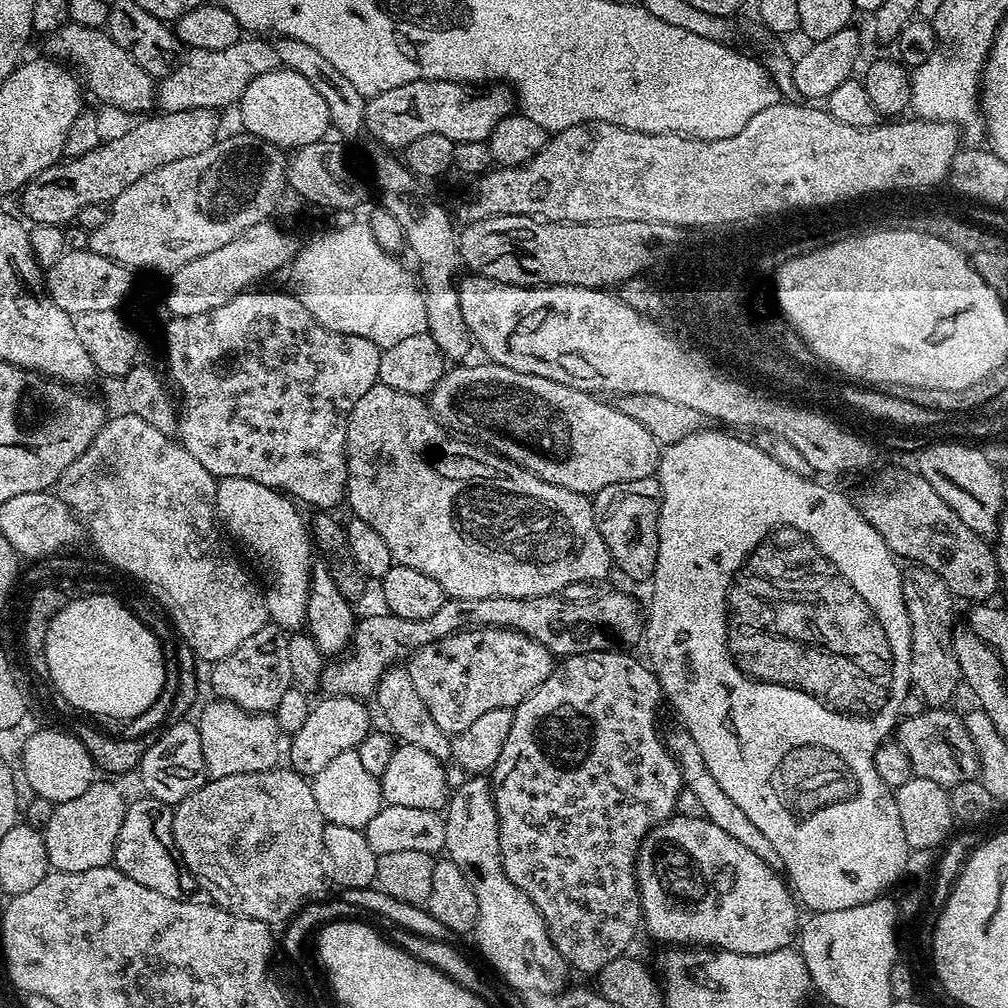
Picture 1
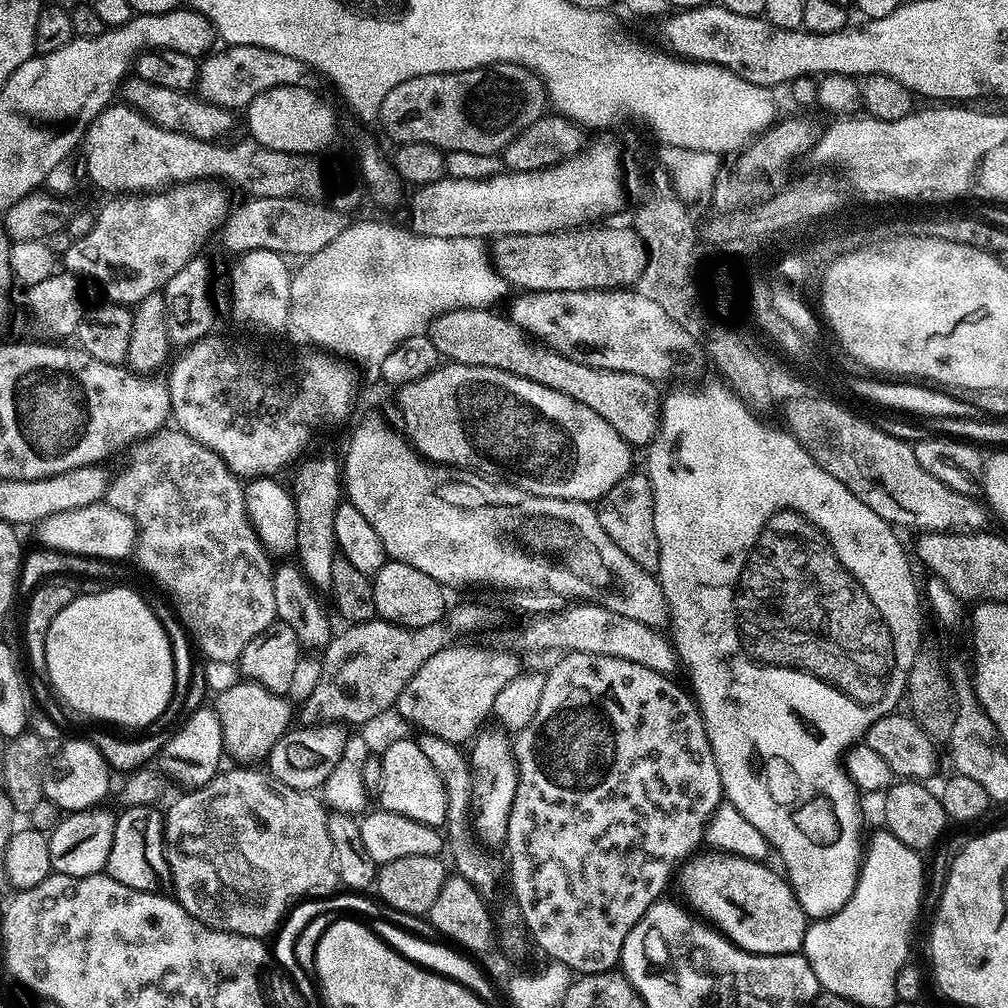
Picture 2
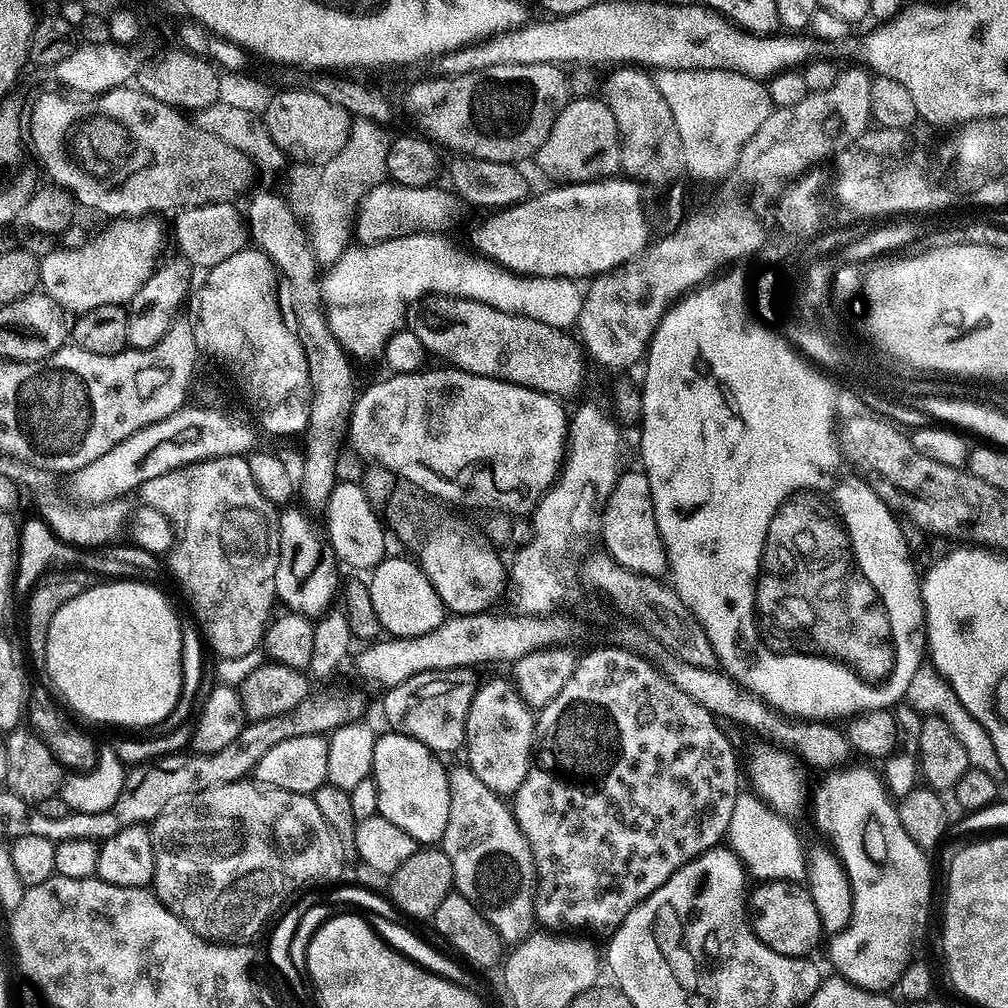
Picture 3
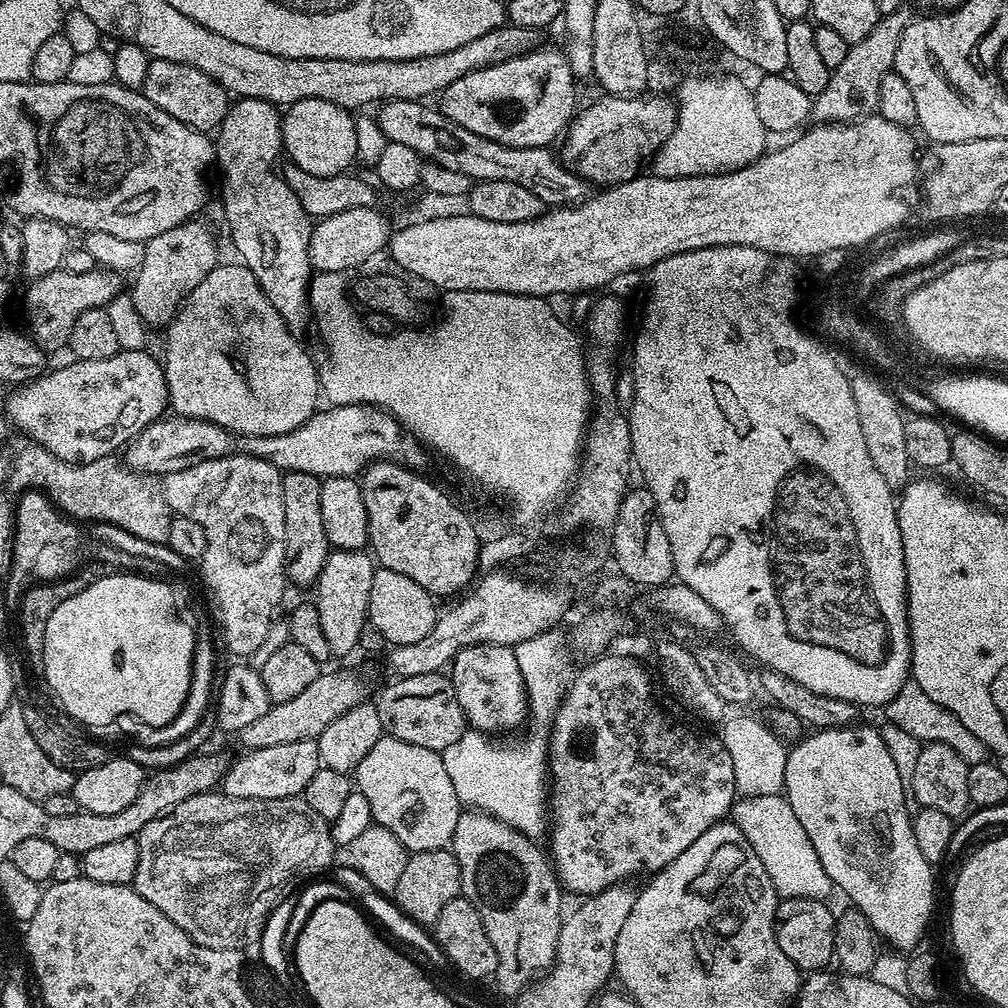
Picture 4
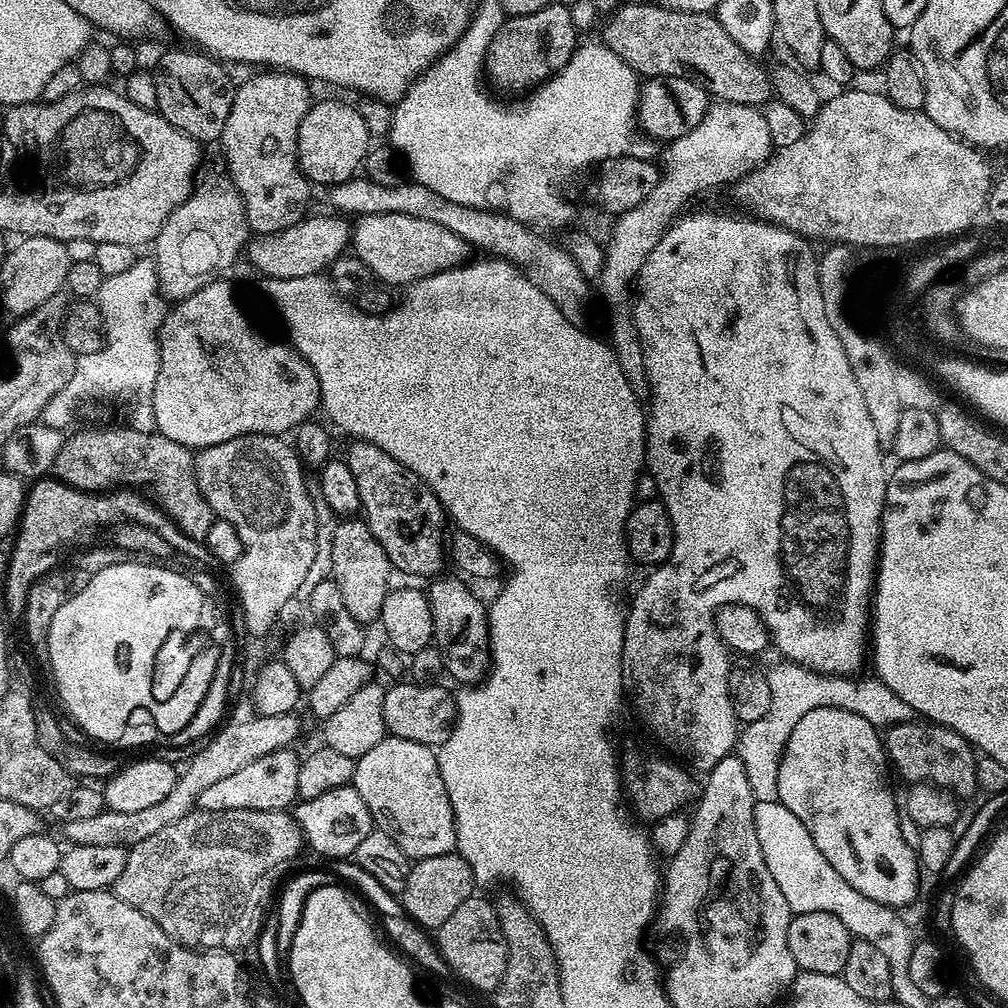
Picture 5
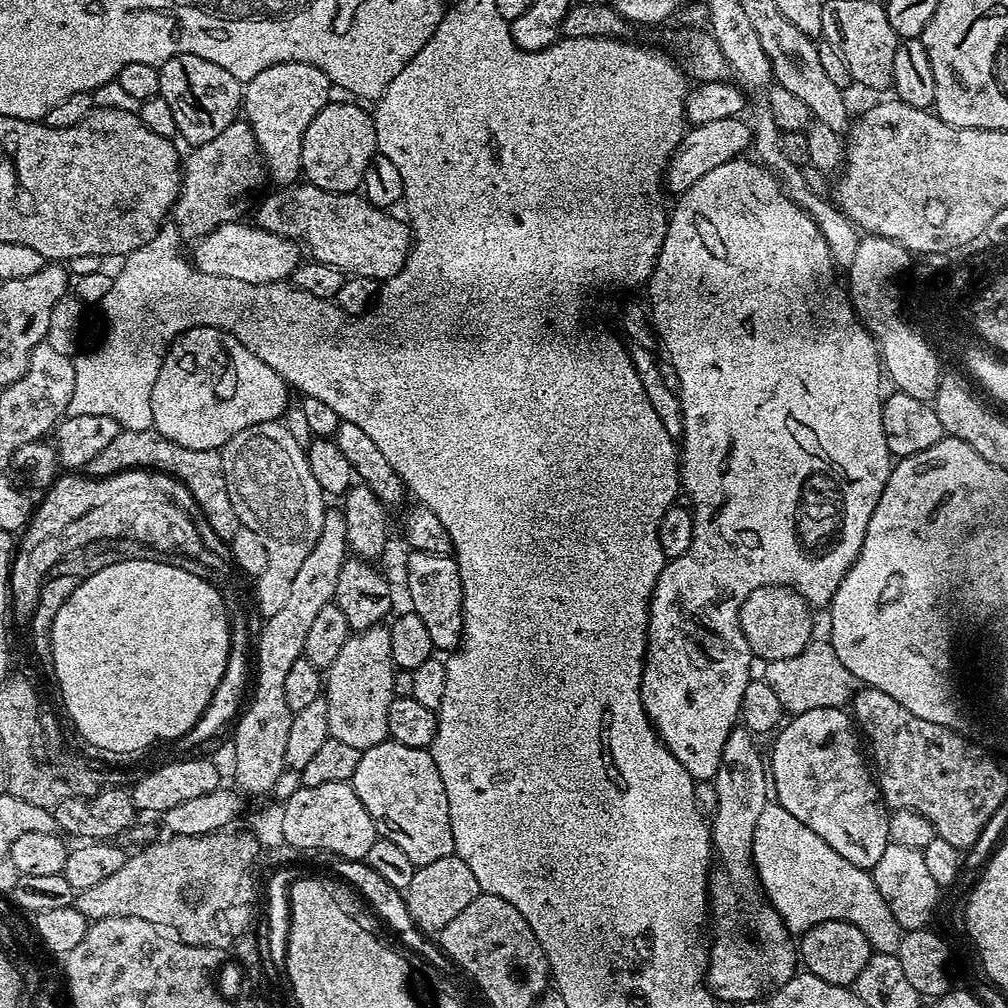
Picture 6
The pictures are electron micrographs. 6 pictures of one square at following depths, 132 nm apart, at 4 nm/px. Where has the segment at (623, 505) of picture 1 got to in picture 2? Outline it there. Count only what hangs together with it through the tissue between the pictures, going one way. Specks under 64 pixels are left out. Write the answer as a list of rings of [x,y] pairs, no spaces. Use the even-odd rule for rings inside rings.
[[[633,470],[626,478],[622,478],[622,482],[613,486],[598,501],[596,513],[602,522],[602,530],[610,534],[610,542],[614,542],[614,546],[618,546],[622,554],[627,554],[633,562],[638,562],[642,570],[659,573],[660,551],[654,530],[654,494],[652,484],[643,471]]]

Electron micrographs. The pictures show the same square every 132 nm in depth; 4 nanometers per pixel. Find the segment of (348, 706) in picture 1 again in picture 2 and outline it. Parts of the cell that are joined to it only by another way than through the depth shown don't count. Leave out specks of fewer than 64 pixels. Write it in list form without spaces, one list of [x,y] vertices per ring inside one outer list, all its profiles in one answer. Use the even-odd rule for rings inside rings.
[[[339,724],[293,727],[285,732],[282,738],[278,738],[278,742],[274,742],[272,748],[268,749],[267,771],[272,779],[294,790],[315,793],[323,789],[326,778],[330,778],[330,770],[338,766],[338,758],[342,758],[342,750],[346,750],[349,733],[343,731],[345,729]]]

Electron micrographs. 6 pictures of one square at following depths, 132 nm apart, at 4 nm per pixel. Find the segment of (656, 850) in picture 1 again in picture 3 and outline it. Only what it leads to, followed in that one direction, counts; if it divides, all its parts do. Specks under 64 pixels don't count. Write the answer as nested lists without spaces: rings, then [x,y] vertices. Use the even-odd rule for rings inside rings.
[[[770,880],[757,883],[750,892],[750,908],[755,913],[751,917],[751,922],[753,930],[756,931],[756,937],[766,946],[770,946],[770,950],[774,950],[783,956],[807,957],[819,946],[820,936],[822,937],[824,927],[820,921],[818,906],[814,906],[812,896],[808,893],[808,889],[803,883],[791,880]]]

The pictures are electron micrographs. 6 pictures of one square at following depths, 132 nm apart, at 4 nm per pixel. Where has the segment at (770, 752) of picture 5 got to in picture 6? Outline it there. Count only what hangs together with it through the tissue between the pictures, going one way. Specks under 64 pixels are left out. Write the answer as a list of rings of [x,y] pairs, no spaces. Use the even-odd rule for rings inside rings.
[[[824,638],[813,639],[800,654],[794,658],[778,658],[767,661],[763,665],[762,678],[778,694],[778,702],[782,702],[785,713],[795,714],[814,710],[815,708],[844,708],[858,691],[858,682],[838,662],[831,643]]]

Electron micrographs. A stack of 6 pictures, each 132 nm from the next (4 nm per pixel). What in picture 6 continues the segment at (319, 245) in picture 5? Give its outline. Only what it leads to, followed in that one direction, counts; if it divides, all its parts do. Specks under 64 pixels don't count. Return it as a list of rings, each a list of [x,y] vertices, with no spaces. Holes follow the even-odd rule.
[[[237,222],[218,226],[210,234],[201,236],[191,245],[190,263],[197,272],[226,278],[238,278],[238,282],[275,284],[291,277],[302,260],[302,248],[296,241],[267,232],[255,223]]]

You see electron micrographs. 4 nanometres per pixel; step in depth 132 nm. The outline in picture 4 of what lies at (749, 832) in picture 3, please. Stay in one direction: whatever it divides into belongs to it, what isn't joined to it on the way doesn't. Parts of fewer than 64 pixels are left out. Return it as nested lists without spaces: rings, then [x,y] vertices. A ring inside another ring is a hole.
[[[783,795],[753,796],[750,804],[756,807],[754,847],[777,893],[784,898],[797,896],[824,900],[833,891],[834,885],[822,862],[818,862],[814,842],[810,842],[806,830],[802,830],[802,822],[798,822],[798,814],[794,814],[790,802]]]

